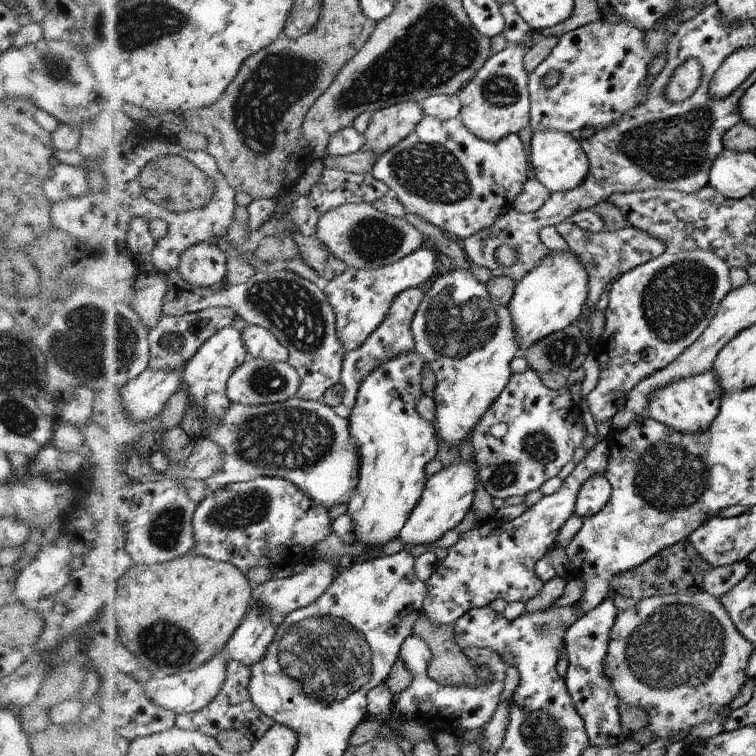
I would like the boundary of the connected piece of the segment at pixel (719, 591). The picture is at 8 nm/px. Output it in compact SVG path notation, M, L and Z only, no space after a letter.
M742 561L730 566L713 567L712 570L705 572L700 588L720 599L723 594L730 592L746 578L750 565L748 561Z

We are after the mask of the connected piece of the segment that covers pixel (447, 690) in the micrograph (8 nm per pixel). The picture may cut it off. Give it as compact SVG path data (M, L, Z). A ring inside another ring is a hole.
M413 635L404 642L401 647L400 656L404 666L408 672L412 673L412 682L408 686L408 690L400 692L400 696L396 700L392 699L392 716L391 720L400 722L402 727L408 720L416 722L416 724L427 724L429 728L440 732L448 732L457 736L462 734L464 730L479 730L484 728L490 722L492 715L496 712L499 705L502 690L504 690L504 680L506 669L509 667L500 654L488 650L488 648L465 648L466 656L479 666L480 669L487 669L491 680L488 679L481 685L476 685L471 690L470 686L443 686L428 676L428 664L432 660L432 652L422 638Z

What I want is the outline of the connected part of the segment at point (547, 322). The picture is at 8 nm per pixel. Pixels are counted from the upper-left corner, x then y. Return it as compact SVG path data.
M551 250L542 262L517 282L512 300L507 304L512 316L520 352L528 350L542 338L578 323L589 298L590 275L580 256L572 250Z

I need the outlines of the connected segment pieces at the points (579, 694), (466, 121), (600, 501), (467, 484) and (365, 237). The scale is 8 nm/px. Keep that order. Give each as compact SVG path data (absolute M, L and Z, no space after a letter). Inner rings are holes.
M609 594L600 605L589 610L566 630L565 653L569 663L565 681L568 683L570 696L577 705L578 714L581 714L585 721L590 746L616 746L628 740L626 734L622 732L618 712L619 696L616 696L602 666L610 642L610 630L614 626L616 616L616 607Z
M526 39L516 44L508 44L505 50L494 53L482 65L472 81L459 92L459 119L462 124L484 142L498 142L510 134L518 134L530 122L530 97L528 94L528 74L524 68L524 54L529 50Z
M605 476L588 478L578 494L576 502L576 516L584 520L596 516L610 500L612 492L611 484Z
M474 460L460 461L431 476L421 500L409 517L408 524L401 530L400 539L404 550L411 552L410 550L413 547L417 548L418 545L428 547L429 544L439 542L440 538L449 533L452 528L456 528L472 508L476 482L478 482L478 468Z
M346 203L332 209L320 220L318 236L340 260L345 260L350 267L354 267L356 270L374 270L394 264L394 262L401 261L406 255L412 254L427 242L424 234L420 233L412 224L409 224L405 218L396 218L384 214L370 203Z

